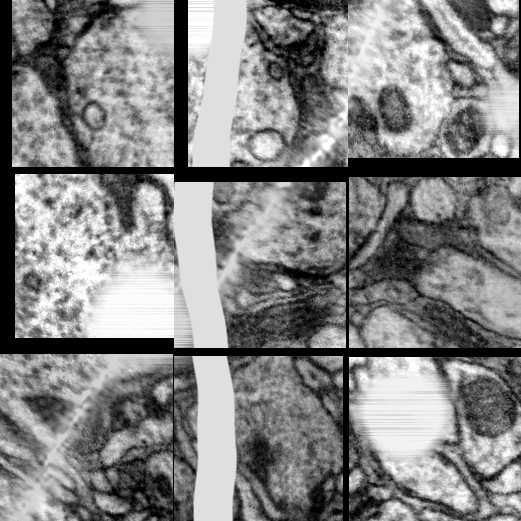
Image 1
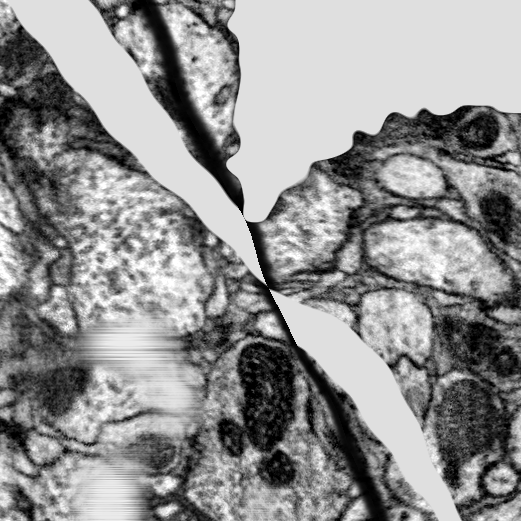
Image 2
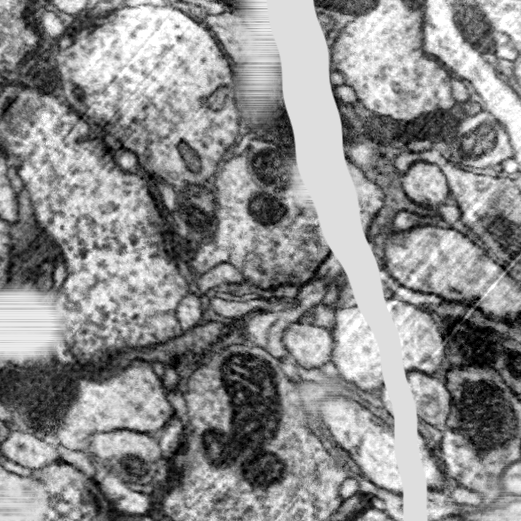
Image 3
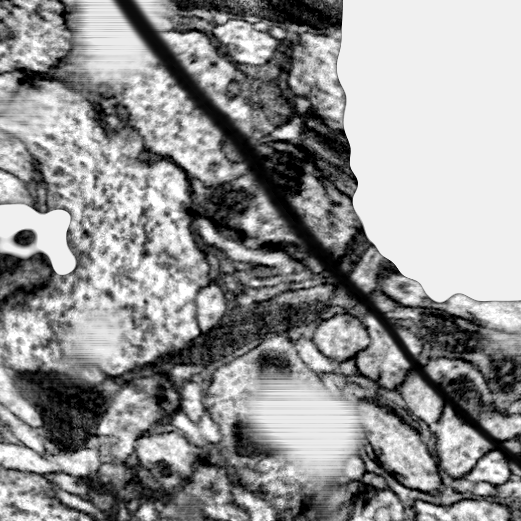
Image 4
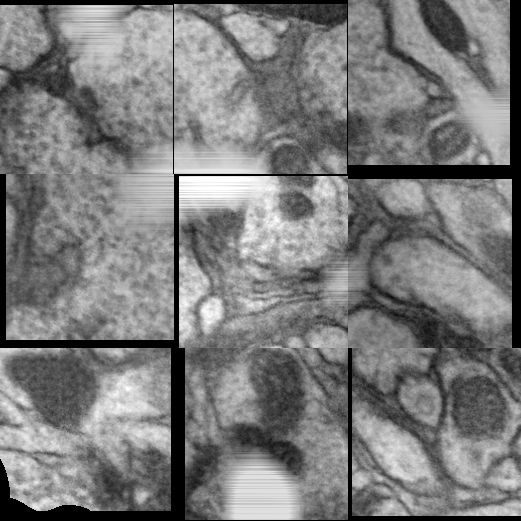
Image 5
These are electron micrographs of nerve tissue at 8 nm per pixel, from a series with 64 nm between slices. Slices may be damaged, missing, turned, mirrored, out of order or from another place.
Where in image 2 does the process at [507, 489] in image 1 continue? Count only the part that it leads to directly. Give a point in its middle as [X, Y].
[500, 480]

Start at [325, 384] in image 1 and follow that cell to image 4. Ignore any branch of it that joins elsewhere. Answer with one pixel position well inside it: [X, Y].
[307, 349]

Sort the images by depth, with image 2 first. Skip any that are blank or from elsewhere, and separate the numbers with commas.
2, 3, 5, 4, 1

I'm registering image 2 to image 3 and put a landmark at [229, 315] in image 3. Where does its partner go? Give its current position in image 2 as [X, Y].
[255, 309]

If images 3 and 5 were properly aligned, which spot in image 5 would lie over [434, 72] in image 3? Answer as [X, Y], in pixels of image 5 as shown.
[403, 68]

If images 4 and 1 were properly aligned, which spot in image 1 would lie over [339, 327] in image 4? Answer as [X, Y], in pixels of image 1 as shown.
[330, 335]

